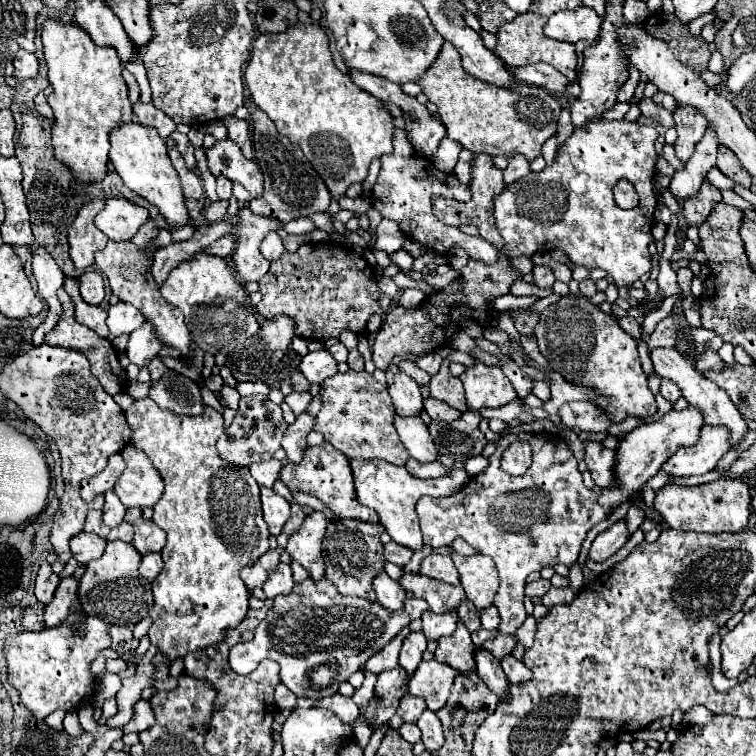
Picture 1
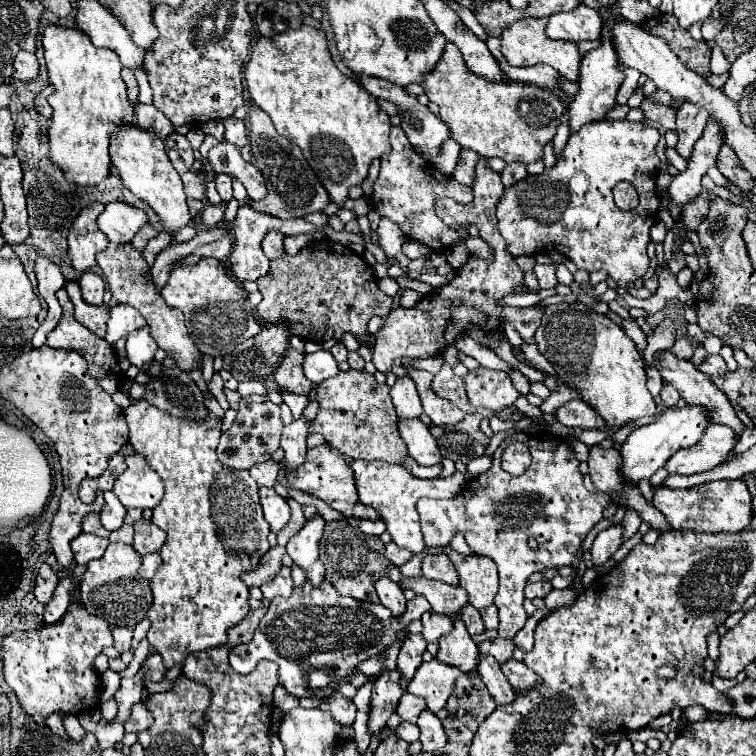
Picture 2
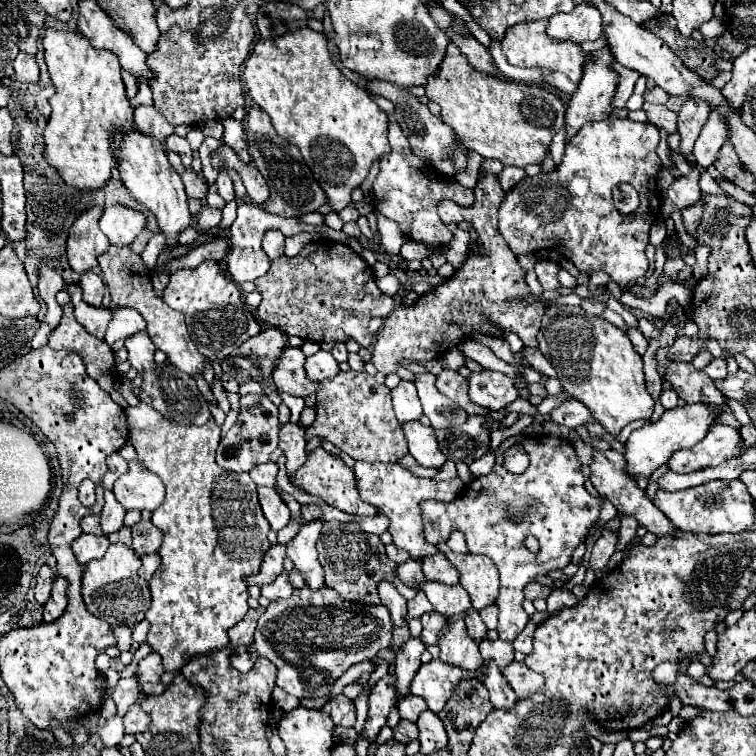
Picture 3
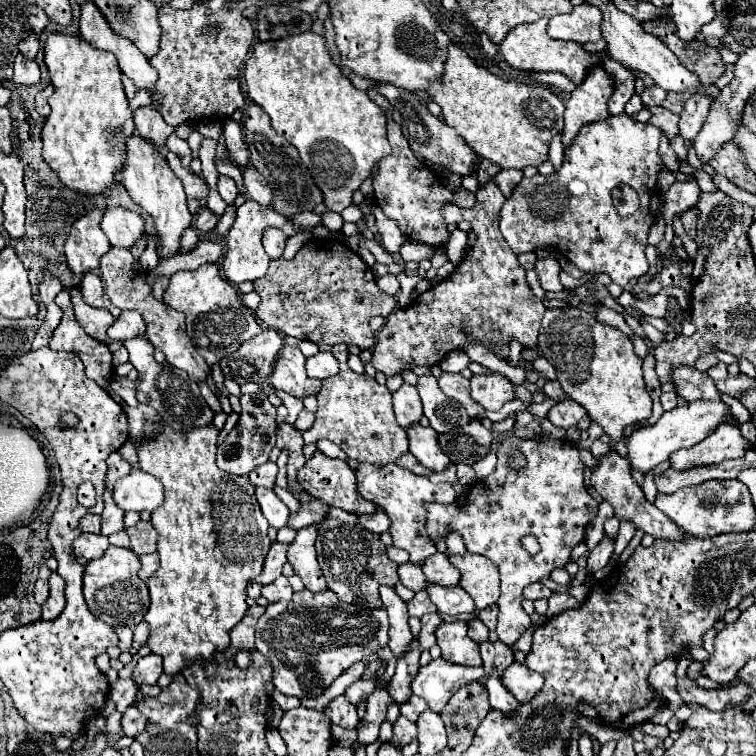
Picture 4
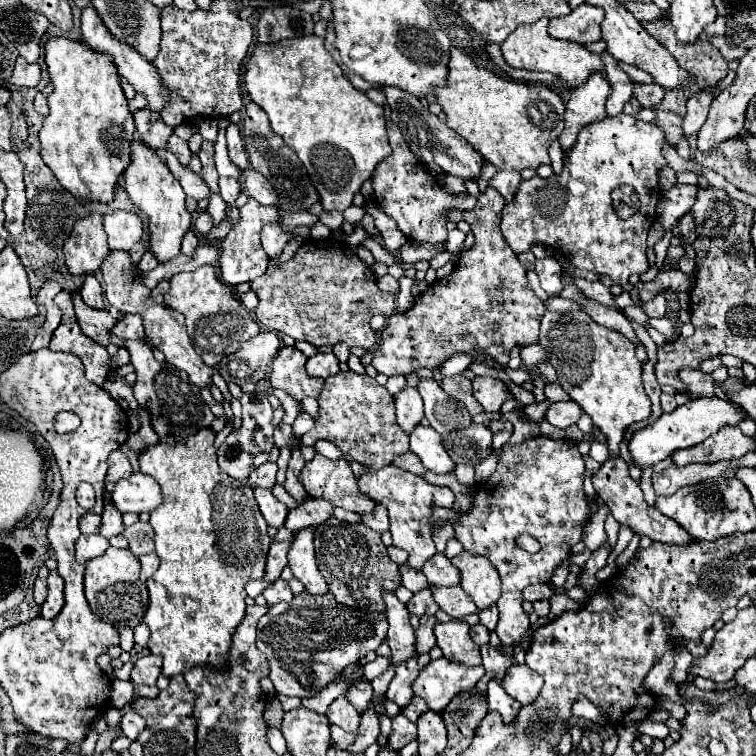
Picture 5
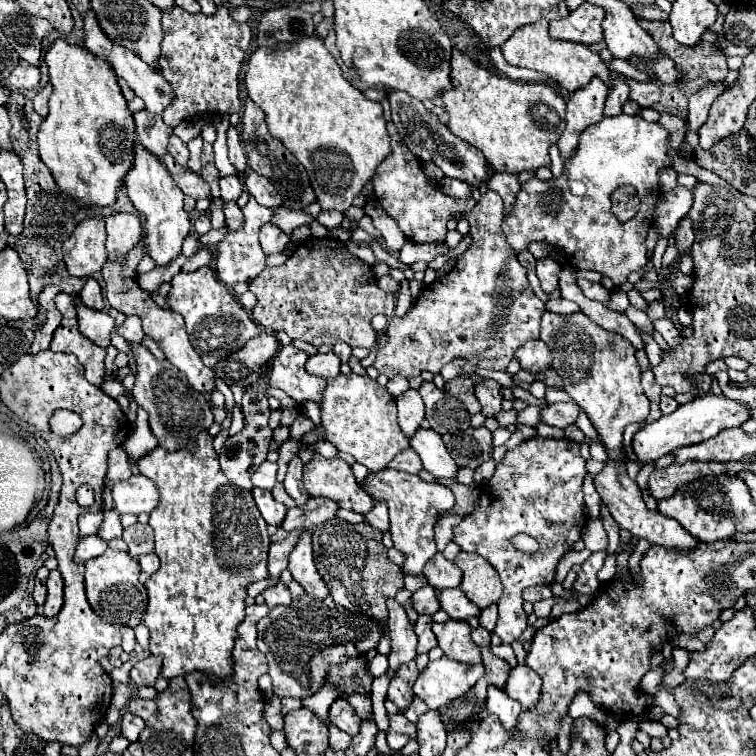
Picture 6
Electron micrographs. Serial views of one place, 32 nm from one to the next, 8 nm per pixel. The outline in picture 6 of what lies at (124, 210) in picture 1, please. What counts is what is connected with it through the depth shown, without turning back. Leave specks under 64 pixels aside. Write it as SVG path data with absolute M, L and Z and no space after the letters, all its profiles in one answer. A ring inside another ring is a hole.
M118 212L112 216L106 216L106 248L108 248L108 258L114 260L118 254L126 256L144 236L142 222L136 214L126 214Z

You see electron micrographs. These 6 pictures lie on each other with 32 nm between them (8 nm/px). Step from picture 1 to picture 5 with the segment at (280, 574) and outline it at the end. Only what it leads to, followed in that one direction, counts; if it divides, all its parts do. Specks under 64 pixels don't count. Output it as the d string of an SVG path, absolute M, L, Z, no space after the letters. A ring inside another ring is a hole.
M278 578L274 584L270 584L262 596L268 600L268 606L276 604L276 602L290 602L292 600L292 590L288 586L288 582L284 578Z

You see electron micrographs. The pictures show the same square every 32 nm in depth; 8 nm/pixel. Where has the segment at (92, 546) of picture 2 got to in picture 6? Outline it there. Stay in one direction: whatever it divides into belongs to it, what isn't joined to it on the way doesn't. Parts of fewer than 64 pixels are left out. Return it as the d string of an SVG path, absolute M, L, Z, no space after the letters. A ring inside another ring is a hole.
M82 536L82 538L78 540L74 560L76 560L78 564L84 564L86 560L100 556L106 548L108 548L108 542L100 540L100 536Z

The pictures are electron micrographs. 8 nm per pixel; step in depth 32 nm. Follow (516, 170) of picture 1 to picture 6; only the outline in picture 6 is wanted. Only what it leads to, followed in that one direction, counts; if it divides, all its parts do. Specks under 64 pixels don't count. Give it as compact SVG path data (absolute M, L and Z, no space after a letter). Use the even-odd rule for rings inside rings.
M496 172L490 180L488 180L488 188L500 192L502 200L504 200L504 210L508 210L514 200L516 194L520 190L520 182L518 182L518 174L508 174L508 172Z

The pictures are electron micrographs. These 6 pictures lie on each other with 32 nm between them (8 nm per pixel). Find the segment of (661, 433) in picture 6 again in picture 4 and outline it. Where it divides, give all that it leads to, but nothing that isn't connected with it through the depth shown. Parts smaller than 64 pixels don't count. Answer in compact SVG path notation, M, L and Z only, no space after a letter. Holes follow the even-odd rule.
M710 400L688 402L684 406L678 406L676 410L664 412L656 424L646 424L646 426L634 430L630 434L630 438L626 440L630 468L636 472L642 472L642 474L652 472L658 464L666 462L672 452L676 452L680 448L692 448L694 444L702 442L728 416L730 416L730 408L724 402L710 402Z

